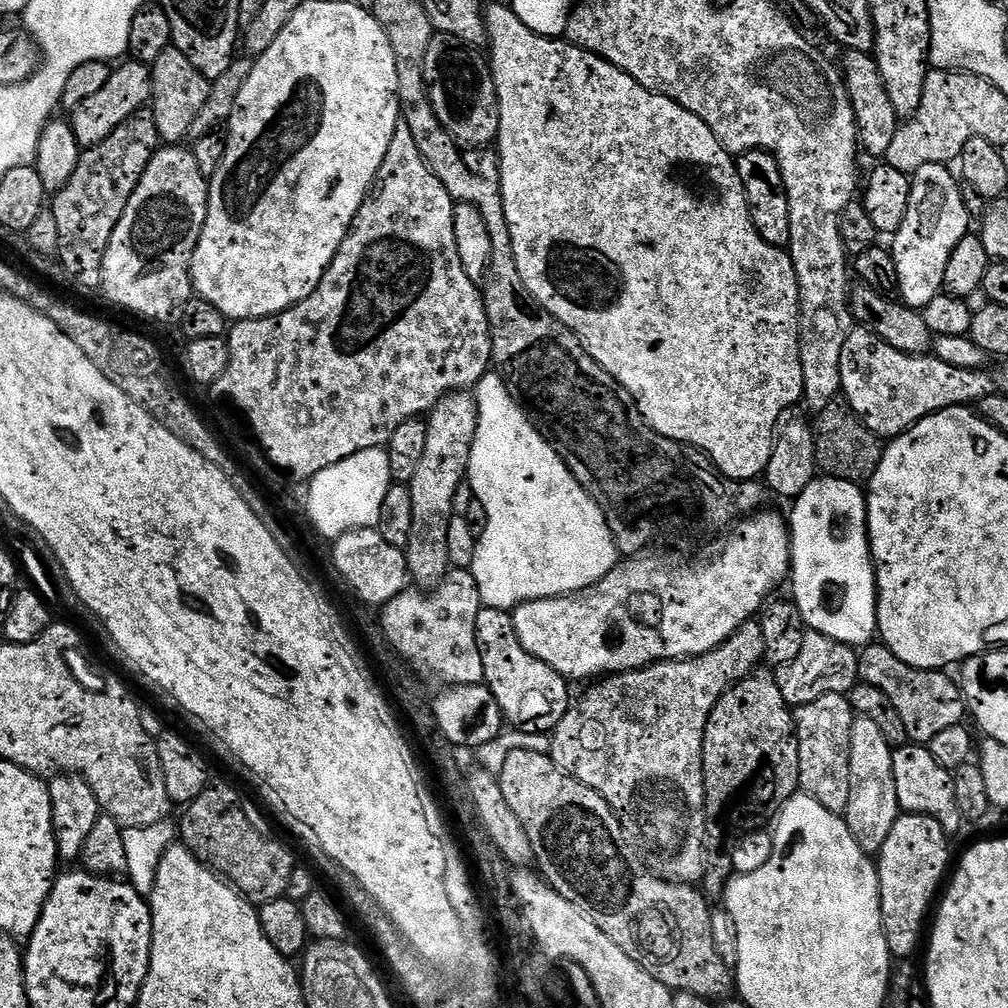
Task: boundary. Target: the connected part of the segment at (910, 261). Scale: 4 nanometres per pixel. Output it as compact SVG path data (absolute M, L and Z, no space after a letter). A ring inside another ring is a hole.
M947 164L922 166L911 173L912 189L906 218L902 226L894 233L890 251L898 266L900 283L899 299L909 308L923 310L931 300L941 295L946 274L946 262L954 254L954 246L969 235L968 208L964 205L964 196L960 193L962 184Z

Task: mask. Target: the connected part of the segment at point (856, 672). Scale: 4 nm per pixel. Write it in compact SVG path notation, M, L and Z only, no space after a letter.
M808 630L805 631L798 658L789 664L779 665L774 675L782 690L782 698L786 698L789 706L799 706L814 702L826 694L851 693L860 680L860 662L857 653L849 645L826 638L826 634L821 632Z

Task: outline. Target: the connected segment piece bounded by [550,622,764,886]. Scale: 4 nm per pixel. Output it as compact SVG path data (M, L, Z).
M759 622L743 624L735 634L724 644L720 644L714 650L710 650L701 656L693 656L687 660L663 660L660 664L649 664L646 668L638 668L634 672L621 672L609 675L603 679L597 688L592 688L588 693L583 693L579 699L584 703L584 708L569 707L568 712L558 722L558 726L551 733L552 749L550 755L552 761L563 770L568 776L575 776L586 786L590 786L611 806L612 811L621 818L636 816L640 812L640 820L644 823L644 836L648 841L644 844L644 856L647 867L662 880L670 884L681 886L696 886L703 881L704 869L706 867L706 855L704 856L704 839L710 832L710 825L704 819L704 735L706 734L706 722L714 710L714 706L726 695L729 688L732 688L740 680L751 676L753 672L761 667L764 660L764 639L762 638L762 626Z

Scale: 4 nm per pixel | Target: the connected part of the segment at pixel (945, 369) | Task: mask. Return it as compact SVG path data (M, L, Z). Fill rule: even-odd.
M859 326L853 327L846 346L842 346L840 387L848 407L881 438L901 436L930 414L947 408L976 406L998 392L996 380L988 370L946 366L946 362L932 354L911 356L899 352L868 328Z

